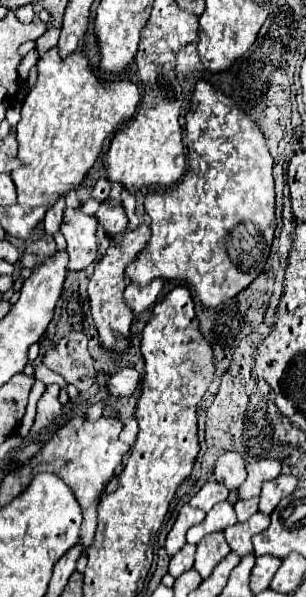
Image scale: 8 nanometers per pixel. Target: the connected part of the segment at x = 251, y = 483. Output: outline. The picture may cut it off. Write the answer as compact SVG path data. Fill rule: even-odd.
M261 459L257 463L249 463L247 465L247 479L239 487L239 497L241 499L259 497L263 483L267 483L279 475L281 475L281 461L279 459Z

